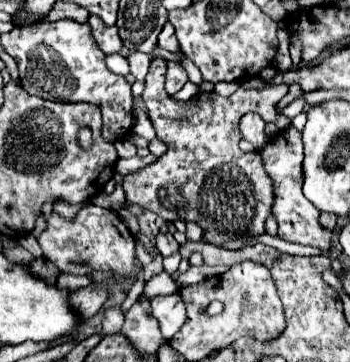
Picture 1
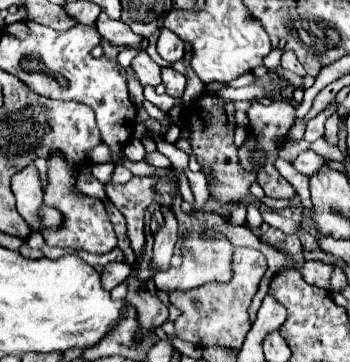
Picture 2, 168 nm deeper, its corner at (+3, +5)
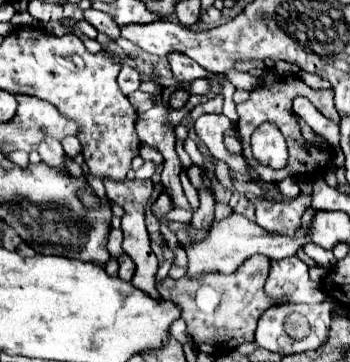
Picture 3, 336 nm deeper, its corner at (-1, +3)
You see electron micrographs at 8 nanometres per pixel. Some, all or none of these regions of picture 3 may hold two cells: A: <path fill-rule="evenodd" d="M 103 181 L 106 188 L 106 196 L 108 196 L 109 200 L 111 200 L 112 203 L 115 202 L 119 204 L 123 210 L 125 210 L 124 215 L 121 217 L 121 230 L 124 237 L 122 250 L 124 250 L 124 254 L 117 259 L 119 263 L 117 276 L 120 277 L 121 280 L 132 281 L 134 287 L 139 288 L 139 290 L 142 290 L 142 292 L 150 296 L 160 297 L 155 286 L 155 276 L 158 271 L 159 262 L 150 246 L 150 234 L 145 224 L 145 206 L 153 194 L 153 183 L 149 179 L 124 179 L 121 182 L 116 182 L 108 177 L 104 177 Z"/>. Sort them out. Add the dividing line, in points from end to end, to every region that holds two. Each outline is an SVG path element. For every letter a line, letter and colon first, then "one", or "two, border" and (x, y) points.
A: two, border (124, 253), (132, 260), (135, 266), (133, 275), (130, 278), (131, 280)

